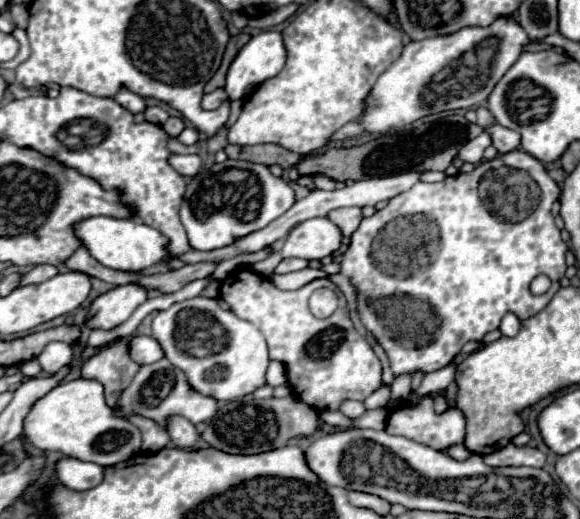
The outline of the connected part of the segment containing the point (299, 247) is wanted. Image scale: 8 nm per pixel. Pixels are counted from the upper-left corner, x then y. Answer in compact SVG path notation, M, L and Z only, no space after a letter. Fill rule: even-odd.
M327 216L309 218L289 232L285 246L277 254L271 254L263 262L255 262L251 270L267 278L275 272L277 262L283 258L323 260L341 248L341 240L341 230Z

